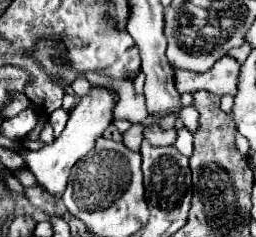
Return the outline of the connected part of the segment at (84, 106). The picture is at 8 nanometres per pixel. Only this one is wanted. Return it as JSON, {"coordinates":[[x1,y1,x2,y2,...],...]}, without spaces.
{"coordinates":[[91,87,87,95,81,97,79,105,73,107,73,111,69,113,69,121,67,121,67,127,65,131,61,133,59,139,55,139,51,145,43,147,41,151,29,151,29,153,21,153,27,167,33,171,33,175,37,177,39,185,51,193,51,195,61,195,65,185,67,185,67,179,69,179,69,173,73,169,73,165,85,157,89,153,89,149,95,147,95,141,105,133,105,129,111,125,113,121,113,109,115,109,115,91,109,89,109,87]]}

